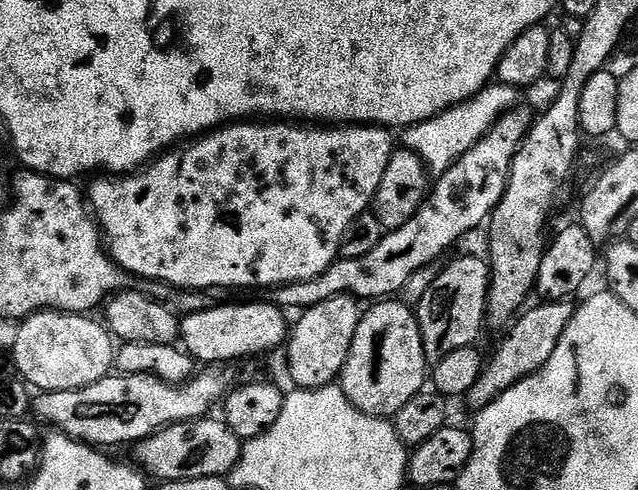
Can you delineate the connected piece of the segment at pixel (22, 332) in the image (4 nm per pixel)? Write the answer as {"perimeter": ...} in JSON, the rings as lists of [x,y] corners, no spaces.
{"perimeter":[[[45,310],[19,325],[10,359],[19,379],[40,392],[78,390],[98,382],[113,371],[117,345],[99,319],[88,314]]]}

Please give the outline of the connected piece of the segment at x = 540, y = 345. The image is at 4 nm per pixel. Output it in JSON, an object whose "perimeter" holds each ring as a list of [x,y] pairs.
{"perimeter":[[[571,299],[540,302],[537,308],[529,307],[515,317],[508,337],[497,346],[496,353],[485,363],[478,382],[474,382],[474,386],[467,394],[466,403],[472,410],[490,406],[490,402],[497,400],[506,390],[510,390],[510,386],[522,382],[522,378],[542,370],[542,366],[550,362],[550,354],[554,354],[566,326],[576,312],[577,305],[572,303]]]}

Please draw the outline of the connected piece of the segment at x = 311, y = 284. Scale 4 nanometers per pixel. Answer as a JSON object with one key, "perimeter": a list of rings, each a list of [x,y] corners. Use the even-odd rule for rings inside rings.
{"perimeter":[[[523,106],[510,109],[477,144],[458,158],[458,162],[439,173],[437,180],[440,181],[431,185],[424,204],[406,226],[385,231],[382,242],[378,242],[370,254],[362,254],[362,258],[337,258],[318,274],[318,278],[271,289],[271,303],[285,310],[303,310],[339,296],[355,296],[361,302],[379,302],[400,294],[396,292],[411,285],[417,276],[428,270],[424,268],[430,267],[443,252],[450,251],[463,236],[487,225],[492,211],[506,194],[514,158],[533,123],[534,112],[530,109]]]}

